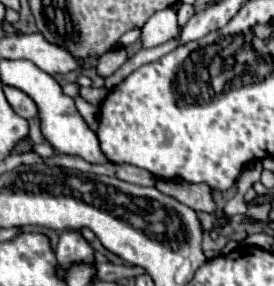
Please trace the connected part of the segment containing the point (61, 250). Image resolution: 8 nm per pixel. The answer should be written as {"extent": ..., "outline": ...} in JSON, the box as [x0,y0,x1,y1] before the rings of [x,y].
{"extent":[55,230,93,266],"outline":[[[75,230],[61,234],[55,254],[61,266],[69,266],[73,262],[93,262],[93,248],[87,244],[81,232]]]}

